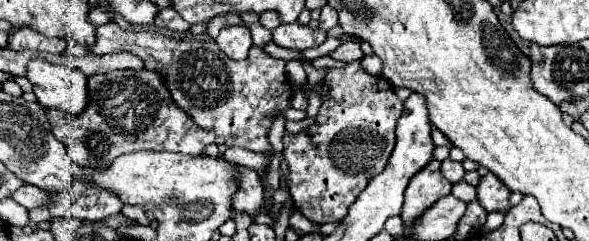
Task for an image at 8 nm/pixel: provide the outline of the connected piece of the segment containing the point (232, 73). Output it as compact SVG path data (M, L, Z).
M107 22L97 28L97 42L91 48L93 54L113 54L113 52L133 52L137 54L147 70L159 72L175 100L175 104L187 112L193 122L205 130L215 130L215 144L239 146L251 152L261 152L273 156L269 144L269 128L273 120L289 108L293 96L291 82L285 74L285 60L269 56L263 48L253 46L249 58L237 62L227 58L215 40L195 40L195 38L171 38L159 32L135 32L121 30L115 22Z

